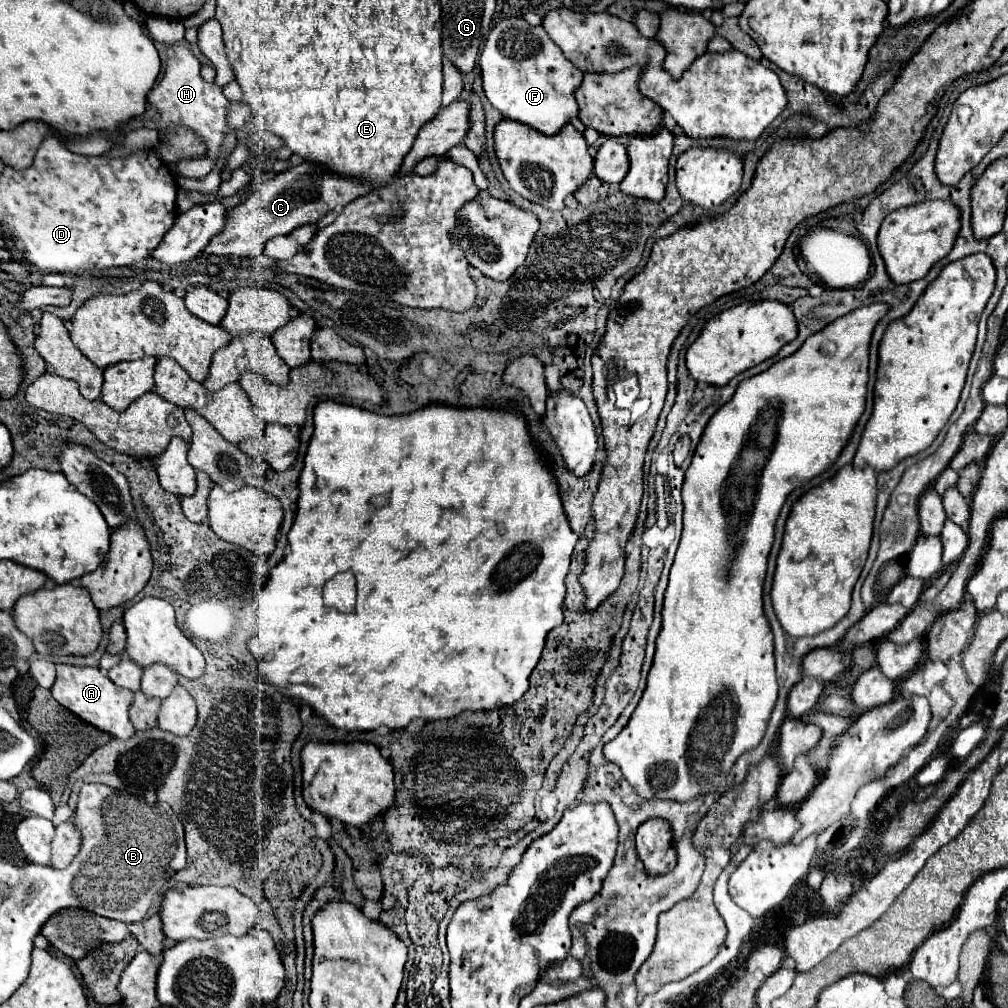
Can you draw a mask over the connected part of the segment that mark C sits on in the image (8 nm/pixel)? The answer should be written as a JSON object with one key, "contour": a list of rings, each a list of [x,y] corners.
{"contour":[[[300,163],[292,169],[278,173],[274,179],[262,183],[244,203],[228,209],[228,219],[204,253],[212,255],[234,255],[234,257],[258,257],[264,253],[266,243],[278,235],[290,235],[302,225],[316,223],[336,205],[348,205],[350,201],[372,191],[372,185],[362,185],[360,181],[346,181],[318,169],[312,163]]]}

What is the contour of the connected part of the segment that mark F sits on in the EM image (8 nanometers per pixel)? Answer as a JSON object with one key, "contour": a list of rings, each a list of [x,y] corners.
{"contour":[[[512,17],[498,21],[480,53],[480,67],[482,67],[482,81],[484,81],[484,93],[490,99],[490,103],[504,115],[504,119],[512,119],[518,123],[524,123],[544,135],[556,135],[560,129],[570,123],[574,117],[578,117],[578,103],[574,99],[576,87],[582,83],[584,73],[564,57],[558,45],[548,37],[544,27],[532,27],[522,17]]]}

